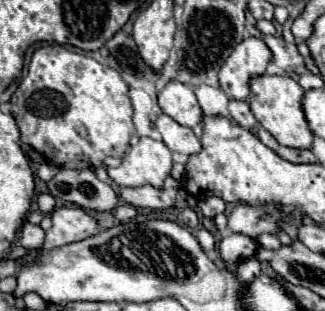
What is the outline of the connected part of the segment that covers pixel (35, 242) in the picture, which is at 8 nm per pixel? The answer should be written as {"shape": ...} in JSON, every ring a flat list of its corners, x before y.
{"shape":[[25,222,21,230,21,244,29,250,37,250,43,246,43,242,45,242,45,232,41,230,41,226]]}

